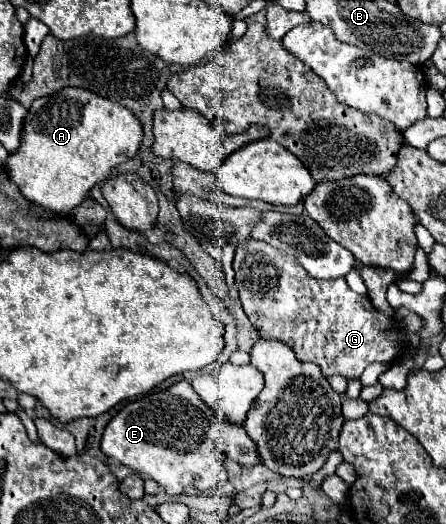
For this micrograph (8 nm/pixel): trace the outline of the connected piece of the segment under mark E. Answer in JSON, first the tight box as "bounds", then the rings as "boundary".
{"bounds":[101,381,261,495],"boundary":[[[187,381],[125,405],[107,423],[101,437],[101,451],[139,475],[155,479],[169,495],[179,495],[187,485],[193,485],[197,491],[217,487],[227,479],[227,461],[247,467],[261,463],[245,429],[221,419],[221,415],[213,415]]]}

